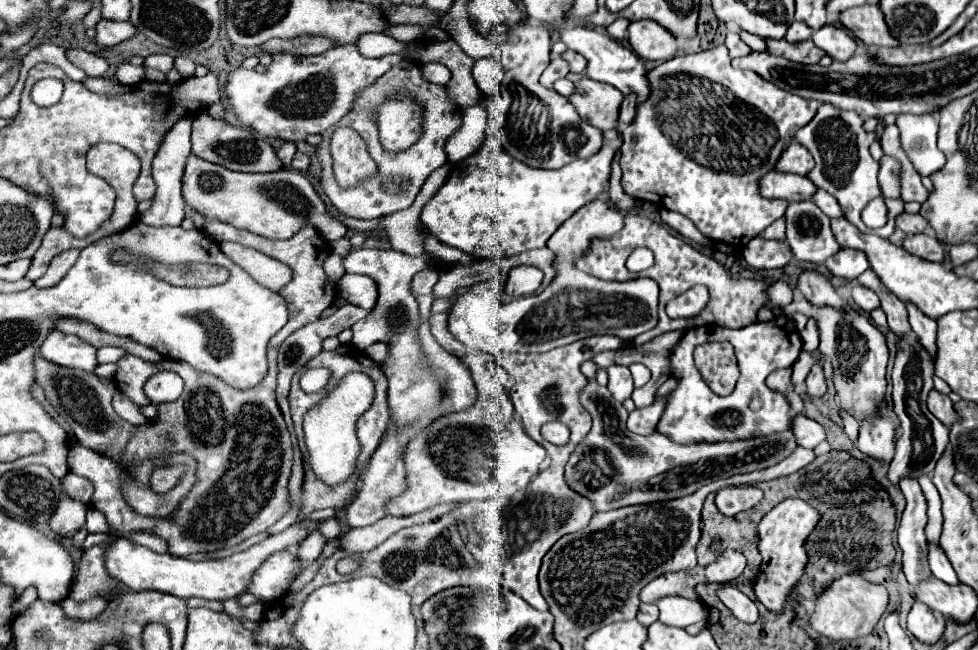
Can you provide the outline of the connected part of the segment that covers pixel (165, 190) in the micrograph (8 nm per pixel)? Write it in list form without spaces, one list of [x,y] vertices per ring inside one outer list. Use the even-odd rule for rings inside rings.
[[[184,117],[180,119],[164,137],[154,163],[152,163],[152,175],[154,175],[154,183],[156,183],[156,195],[154,195],[154,203],[148,211],[144,211],[140,215],[140,221],[144,225],[152,225],[152,227],[166,227],[166,225],[180,225],[184,219],[184,211],[186,211],[186,203],[182,199],[180,193],[180,179],[182,179],[182,171],[184,171],[184,161],[190,153],[190,125],[192,125],[192,117]]]

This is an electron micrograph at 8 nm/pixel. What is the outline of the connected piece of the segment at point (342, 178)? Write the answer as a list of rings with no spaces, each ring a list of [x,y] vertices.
[[[342,127],[332,137],[332,159],[334,159],[334,177],[340,187],[356,187],[368,177],[376,175],[376,163],[366,151],[362,137]]]

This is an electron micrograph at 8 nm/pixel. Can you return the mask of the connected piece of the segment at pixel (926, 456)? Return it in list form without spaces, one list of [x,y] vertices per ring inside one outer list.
[[[910,333],[908,337],[900,337],[896,353],[896,363],[892,371],[892,401],[894,401],[894,413],[900,419],[900,437],[896,441],[896,451],[890,461],[886,479],[898,487],[904,477],[920,479],[922,475],[930,475],[936,461],[942,457],[942,451],[948,443],[948,427],[944,427],[926,407],[926,397],[932,389],[932,377],[934,377],[934,361],[928,361],[928,353],[920,349],[920,341],[916,341],[916,335]]]

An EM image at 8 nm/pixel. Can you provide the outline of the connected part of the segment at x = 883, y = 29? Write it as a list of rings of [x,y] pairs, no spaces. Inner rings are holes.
[[[860,5],[846,9],[838,17],[840,25],[848,31],[854,31],[866,47],[894,47],[898,41],[890,35],[888,27],[884,25],[884,15],[878,5]]]

